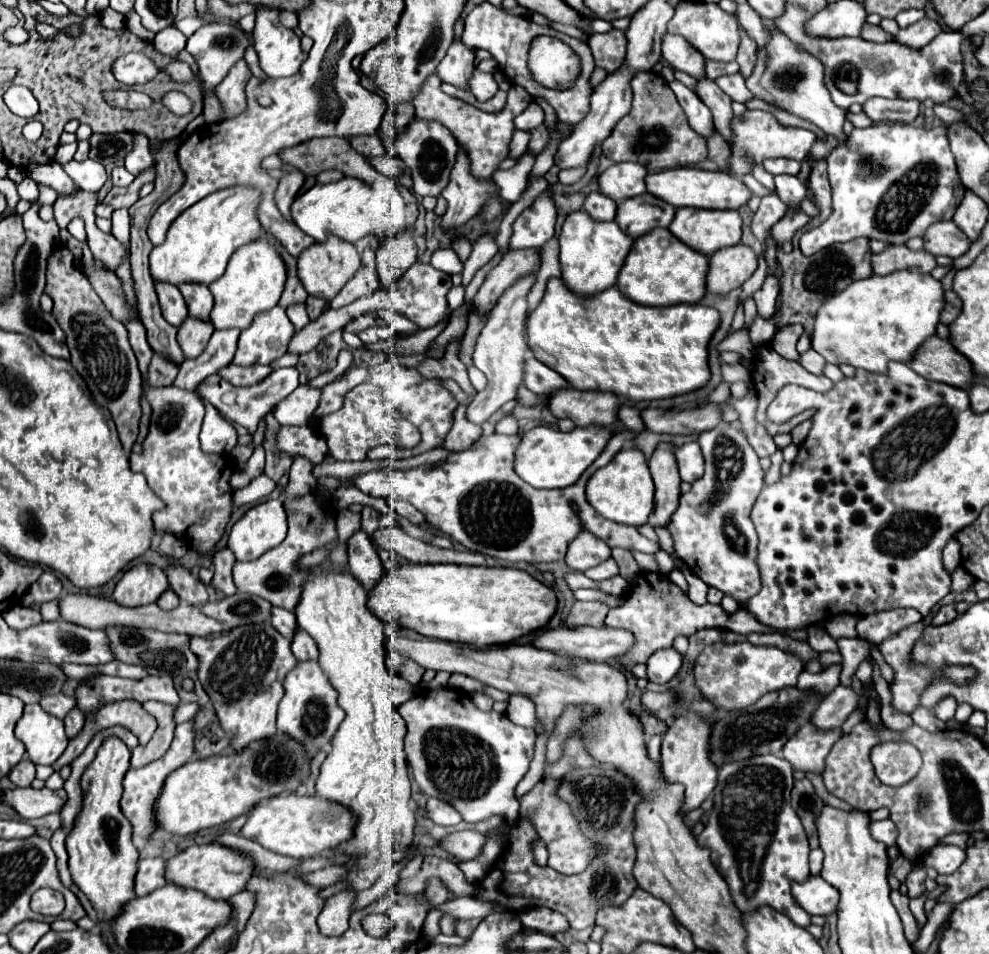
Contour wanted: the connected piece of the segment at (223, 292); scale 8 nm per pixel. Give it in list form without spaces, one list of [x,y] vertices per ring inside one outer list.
[[[260,238],[256,242],[250,242],[238,252],[228,262],[226,272],[210,284],[210,292],[214,296],[214,308],[210,312],[210,322],[216,330],[222,328],[248,328],[254,314],[270,310],[278,304],[280,294],[284,290],[286,282],[286,266],[282,258],[276,254],[274,246],[266,242],[266,238]]]

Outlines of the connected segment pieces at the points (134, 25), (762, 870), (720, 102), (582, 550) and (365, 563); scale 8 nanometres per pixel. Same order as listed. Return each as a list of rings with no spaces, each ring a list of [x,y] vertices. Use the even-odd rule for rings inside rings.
[[[130,12],[129,14],[125,15],[125,18],[126,28],[131,33],[149,42],[151,42],[154,39],[155,34],[153,32],[150,32],[149,30],[146,30],[142,26],[140,16],[138,16],[136,12]]]
[[[756,756],[746,762],[732,762],[720,768],[718,784],[714,788],[714,806],[708,814],[708,824],[696,838],[696,842],[704,848],[710,848],[712,862],[718,868],[720,876],[726,880],[730,888],[732,902],[742,914],[752,914],[760,906],[776,908],[778,912],[786,914],[796,926],[808,928],[812,924],[806,910],[794,904],[790,894],[792,880],[806,880],[810,874],[808,870],[808,838],[798,820],[796,812],[790,806],[790,790],[792,790],[792,768],[780,756]]]
[[[698,78],[696,80],[696,94],[702,98],[702,102],[712,110],[714,114],[714,126],[722,132],[726,140],[730,140],[730,120],[732,120],[732,98],[720,90],[720,86],[710,78]]]
[[[582,530],[572,544],[568,546],[568,554],[566,554],[566,564],[572,570],[584,572],[588,568],[598,566],[600,562],[610,558],[610,548],[606,544],[602,544],[602,540],[598,540],[596,536],[592,536],[590,532]]]
[[[364,530],[354,532],[346,540],[346,552],[348,552],[348,570],[354,574],[354,578],[358,578],[364,584],[366,590],[370,590],[386,570],[368,534]]]

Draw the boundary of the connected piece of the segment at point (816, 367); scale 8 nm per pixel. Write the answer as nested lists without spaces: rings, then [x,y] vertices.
[[[808,350],[806,354],[802,354],[798,362],[800,362],[808,372],[812,372],[812,374],[822,374],[822,370],[824,370],[824,366],[826,366],[826,360],[824,360],[818,352],[814,352],[814,350]]]

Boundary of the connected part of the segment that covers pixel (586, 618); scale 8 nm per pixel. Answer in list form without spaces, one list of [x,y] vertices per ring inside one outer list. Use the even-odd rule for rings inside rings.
[[[574,602],[566,616],[566,626],[568,628],[604,626],[606,612],[608,612],[608,606],[604,602]]]

